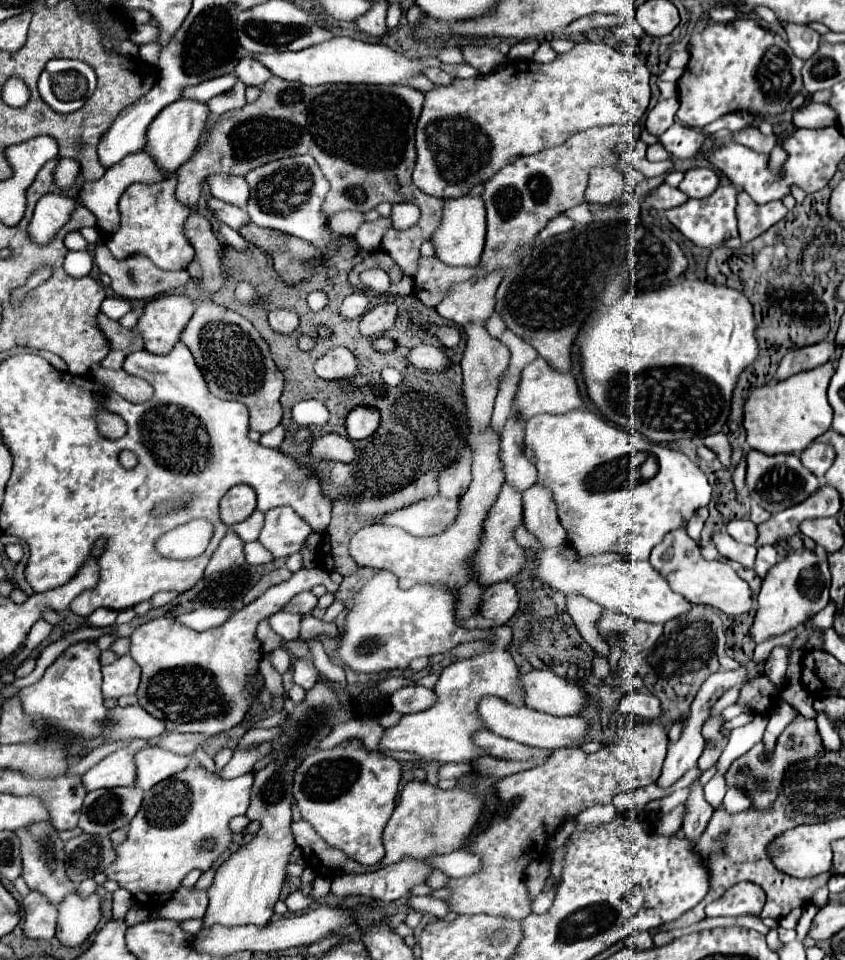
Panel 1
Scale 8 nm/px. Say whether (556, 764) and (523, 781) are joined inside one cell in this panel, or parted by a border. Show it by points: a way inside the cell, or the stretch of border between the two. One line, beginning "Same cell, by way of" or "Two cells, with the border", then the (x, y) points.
Same cell, by way of (542, 777)

